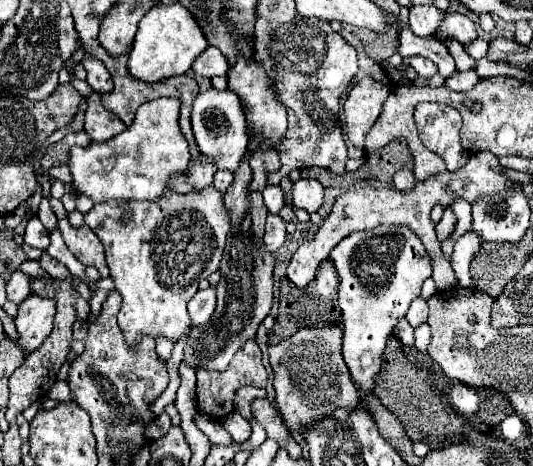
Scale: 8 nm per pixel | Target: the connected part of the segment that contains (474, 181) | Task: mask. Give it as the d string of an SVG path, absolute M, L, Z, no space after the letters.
M478 151L478 153L472 153L472 157L468 159L468 163L462 169L444 171L444 173L432 177L430 181L416 183L416 187L410 191L396 191L394 187L375 189L366 186L355 188L353 192L345 192L336 199L330 215L324 219L324 223L318 229L318 233L314 235L314 239L300 245L300 249L296 251L296 255L292 257L292 261L286 269L286 277L296 287L306 287L314 279L318 263L328 259L330 251L344 237L348 237L352 231L358 231L358 229L374 229L376 225L408 225L418 237L422 237L422 241L426 241L426 237L432 235L430 211L434 205L448 207L460 197L464 197L468 203L474 203L480 197L506 191L514 183L516 181L512 181L502 171L502 165L494 153Z

